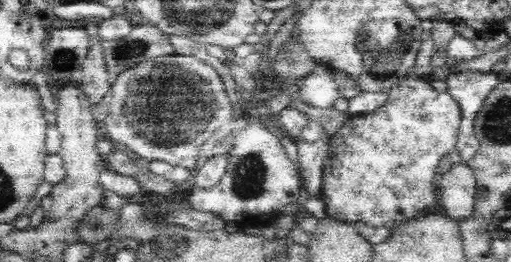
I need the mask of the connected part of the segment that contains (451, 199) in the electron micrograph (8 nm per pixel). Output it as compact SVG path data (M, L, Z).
M453 164L443 175L438 189L439 204L447 217L462 222L472 216L477 201L477 181L468 164Z

